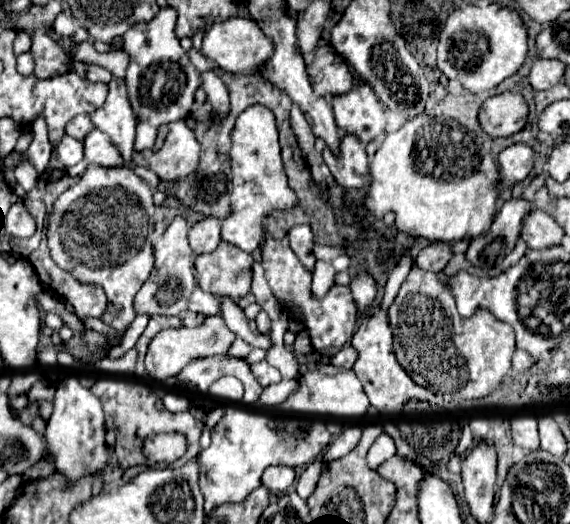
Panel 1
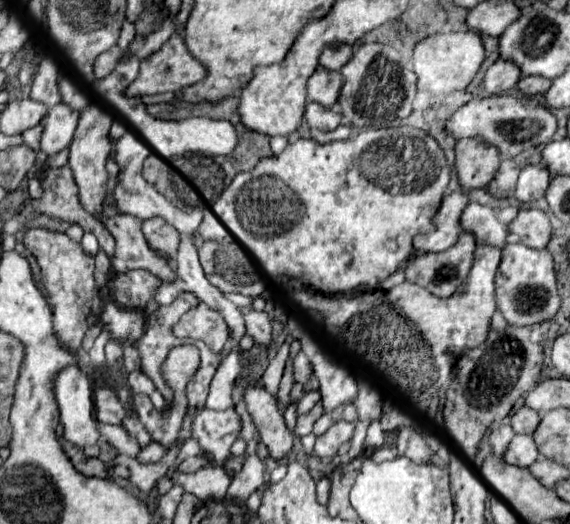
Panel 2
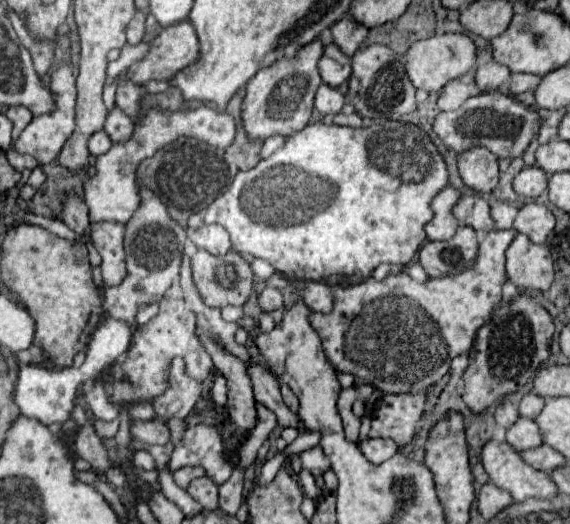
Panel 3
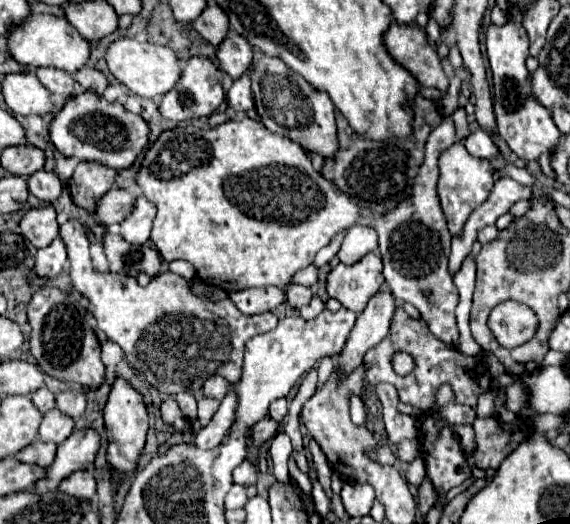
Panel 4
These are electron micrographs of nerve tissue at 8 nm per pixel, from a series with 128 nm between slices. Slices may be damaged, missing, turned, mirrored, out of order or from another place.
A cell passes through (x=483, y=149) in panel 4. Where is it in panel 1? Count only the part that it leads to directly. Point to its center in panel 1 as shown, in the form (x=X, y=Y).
(x=116, y=118)

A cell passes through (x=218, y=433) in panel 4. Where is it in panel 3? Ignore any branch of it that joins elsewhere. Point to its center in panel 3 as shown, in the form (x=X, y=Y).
(x=377, y=451)

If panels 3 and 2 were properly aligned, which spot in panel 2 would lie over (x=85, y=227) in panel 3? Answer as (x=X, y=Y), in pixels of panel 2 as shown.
(x=93, y=219)

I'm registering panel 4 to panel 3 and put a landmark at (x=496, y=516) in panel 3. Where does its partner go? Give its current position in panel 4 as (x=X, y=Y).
(x=73, y=516)

